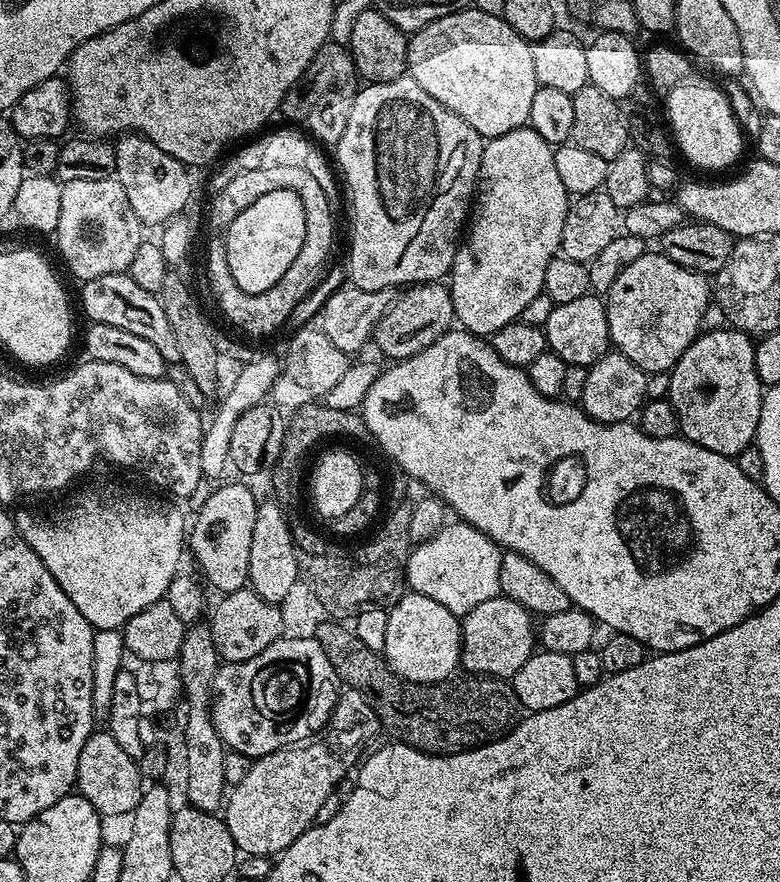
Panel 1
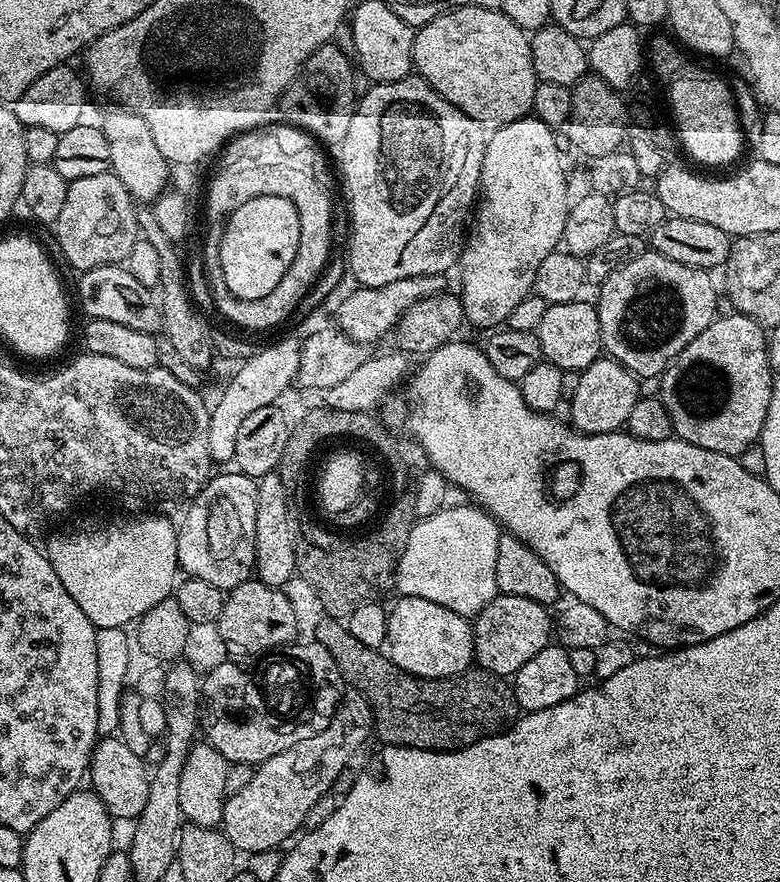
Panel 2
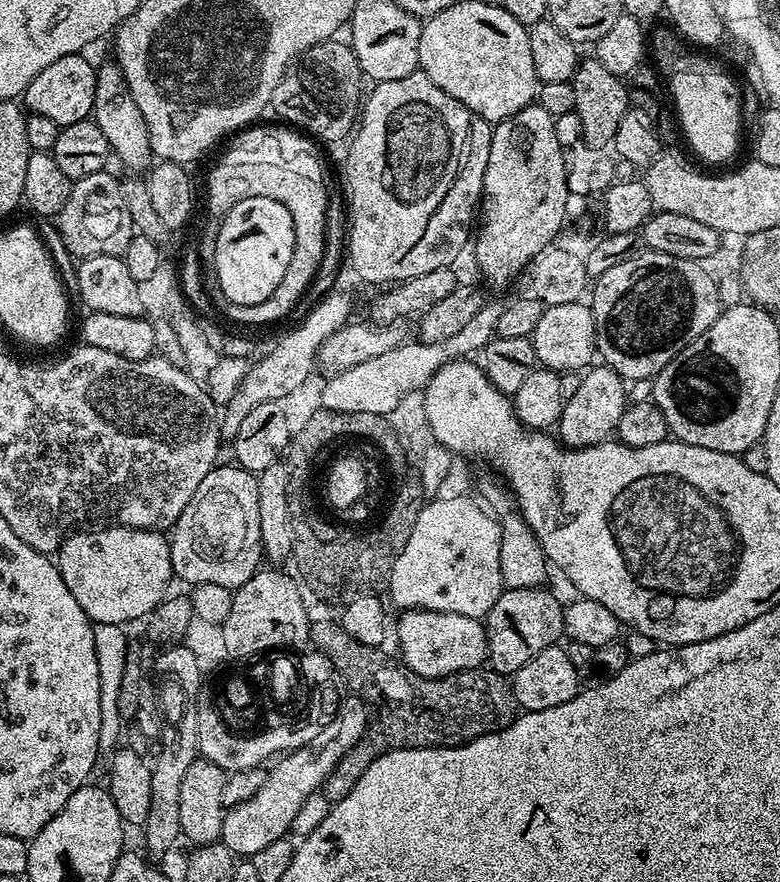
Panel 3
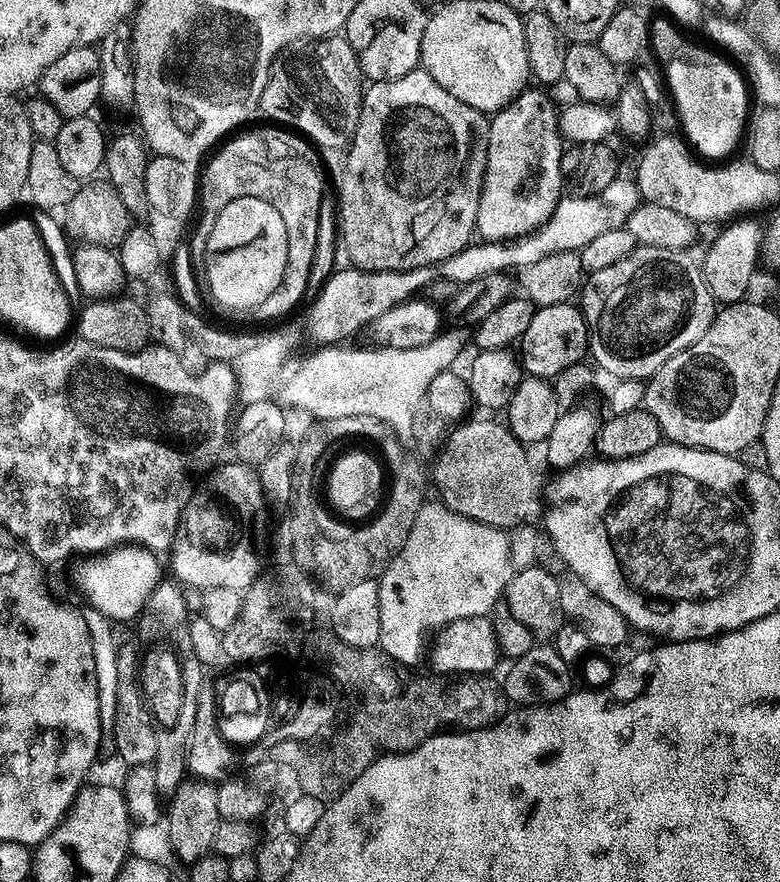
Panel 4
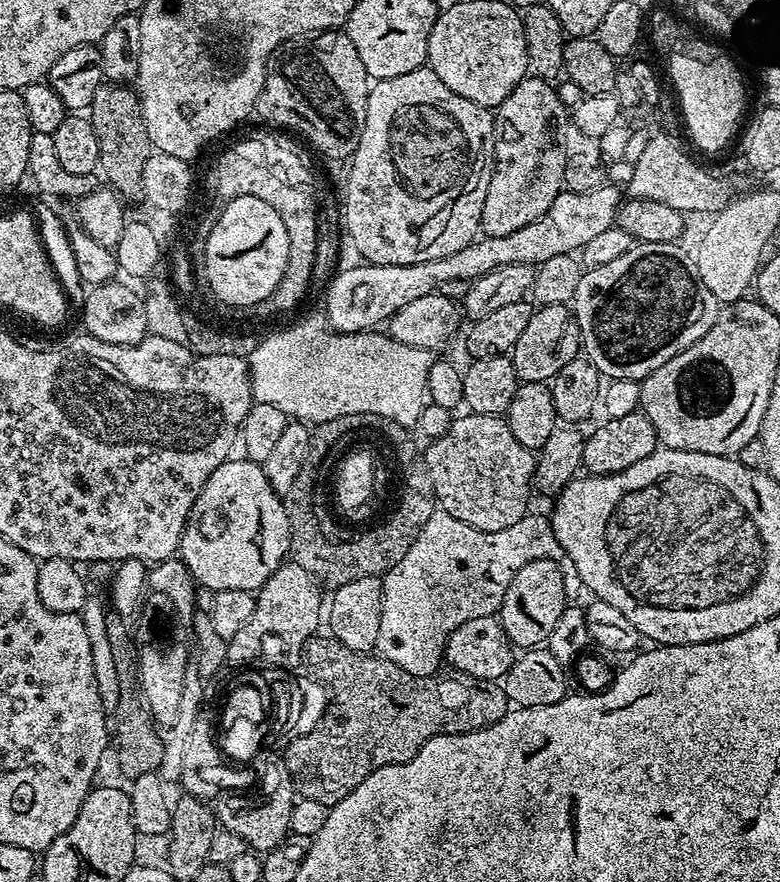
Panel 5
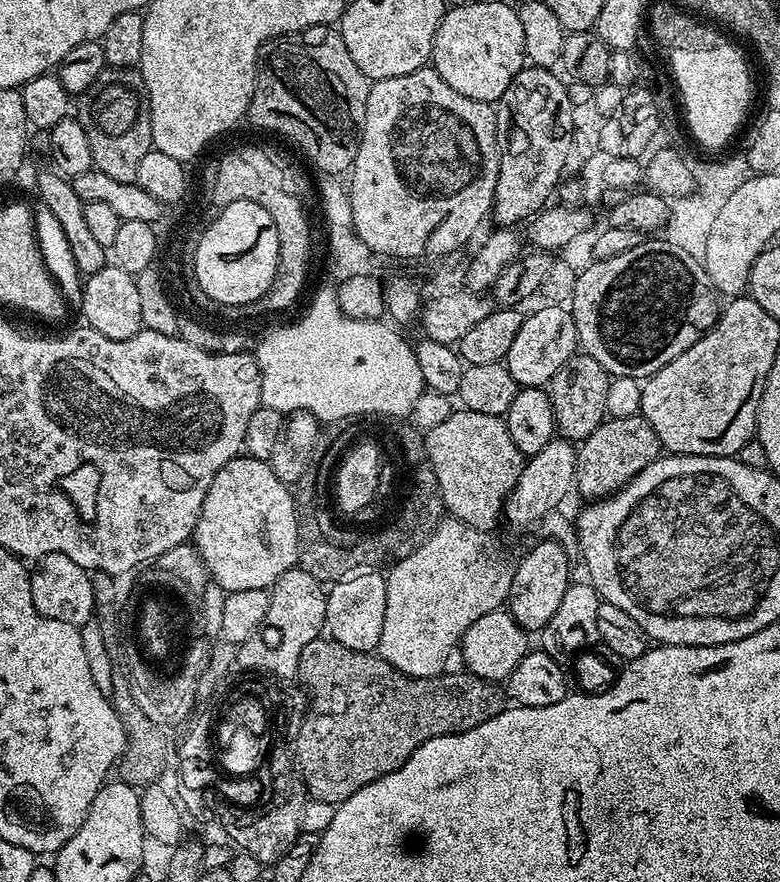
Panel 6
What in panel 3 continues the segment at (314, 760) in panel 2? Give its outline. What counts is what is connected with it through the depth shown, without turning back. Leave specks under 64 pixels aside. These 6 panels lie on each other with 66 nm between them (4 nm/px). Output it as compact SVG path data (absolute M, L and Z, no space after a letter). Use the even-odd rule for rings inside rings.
M348 694L341 699L332 721L309 744L281 755L271 765L273 768L267 769L262 786L258 786L256 793L241 799L239 804L231 805L224 813L220 840L231 850L233 856L251 858L258 854L258 850L270 846L270 842L285 839L291 833L294 818L306 798L323 789L324 781L336 769L338 762L345 759L365 739L369 727L368 705L359 696Z

